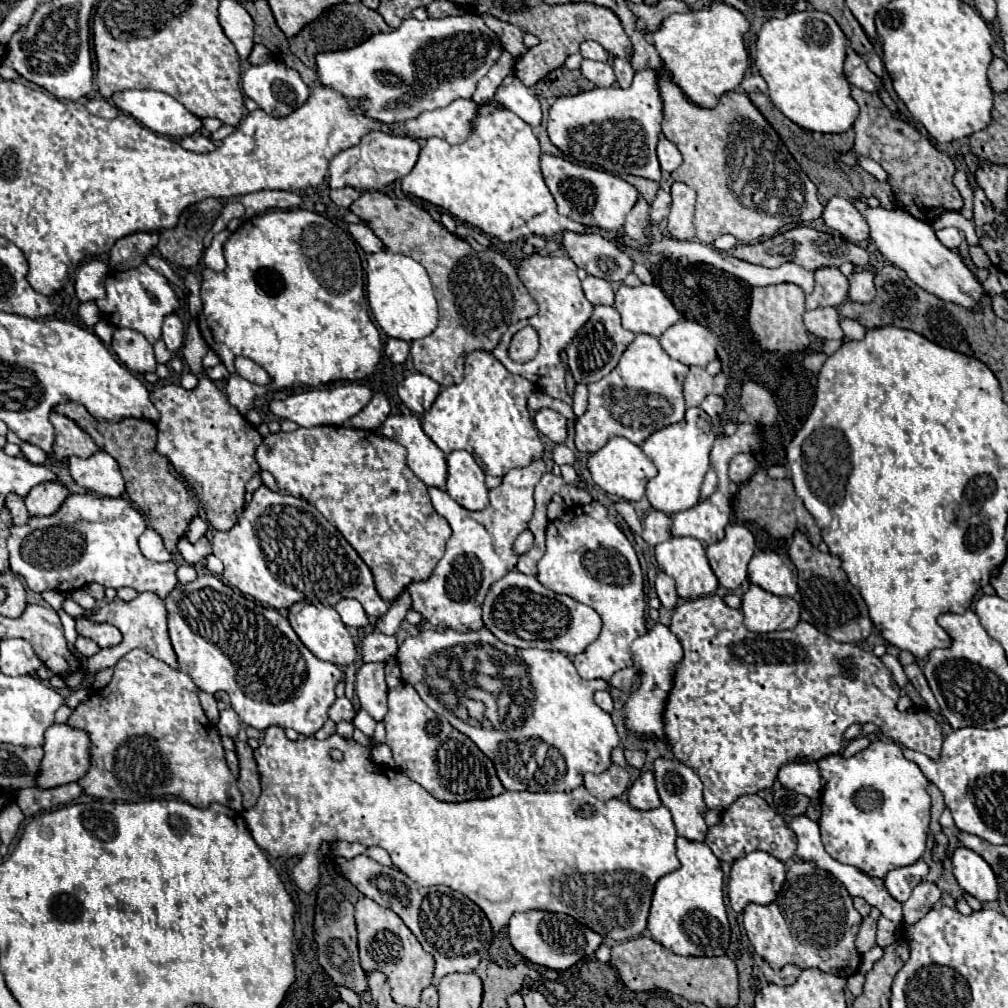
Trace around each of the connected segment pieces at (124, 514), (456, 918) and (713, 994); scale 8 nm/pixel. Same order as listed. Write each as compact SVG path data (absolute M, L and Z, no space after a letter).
M72 493L62 507L48 517L30 517L26 525L14 525L10 529L8 537L8 551L10 551L10 569L24 579L24 583L34 593L44 593L48 589L60 591L60 593L72 593L74 589L86 587L88 583L100 583L104 587L120 589L120 587L132 587L138 593L156 593L160 599L164 599L178 583L176 565L174 563L154 563L148 561L138 547L138 537L146 531L146 521L138 513L138 509L118 497L100 497L94 493Z
M358 855L350 861L336 859L348 881L366 897L374 899L378 905L392 909L406 927L414 933L426 953L434 957L434 979L442 979L450 973L474 971L480 959L490 951L492 945L492 925L484 911L470 901L466 895L446 887L422 887L410 877L406 877L396 867L384 867L366 855Z
M634 937L612 947L610 961L624 985L630 991L670 991L688 999L690 1003L704 1003L706 1007L734 1007L738 1003L736 965L726 957L684 957L676 955L650 937Z

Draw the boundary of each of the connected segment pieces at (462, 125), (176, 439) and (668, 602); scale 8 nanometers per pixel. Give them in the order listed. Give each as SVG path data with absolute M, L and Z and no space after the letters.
M456 99L448 107L422 113L418 119L390 125L390 131L406 133L416 139L440 137L448 143L460 143L470 133L470 123L476 117L478 105L470 99Z
M190 323L182 355L188 369L198 377L198 385L192 391L176 385L164 385L150 393L150 399L160 413L156 451L168 457L174 469L188 481L206 509L210 525L216 531L228 531L232 525L236 525L244 509L246 483L260 471L254 451L260 445L262 435L234 405L230 405L228 397L215 383L204 375L200 365L206 351L208 345L200 335L198 325Z
M658 573L658 577L656 577L656 593L658 593L658 599L660 599L660 603L662 603L664 609L672 611L678 605L676 583L666 573Z

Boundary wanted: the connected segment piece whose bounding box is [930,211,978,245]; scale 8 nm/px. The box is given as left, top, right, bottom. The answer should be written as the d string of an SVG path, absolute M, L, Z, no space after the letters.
M946 211L946 213L938 215L938 217L930 223L930 227L932 227L934 231L940 231L940 229L944 229L944 227L958 227L958 229L962 229L962 231L970 237L970 245L976 245L976 243L978 243L978 237L976 237L976 233L974 233L974 225L972 225L970 221L966 221L958 211Z

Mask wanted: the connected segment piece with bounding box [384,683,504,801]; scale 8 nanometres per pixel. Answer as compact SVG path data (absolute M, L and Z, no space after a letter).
M408 683L388 691L386 743L392 749L396 767L412 781L422 785L440 801L468 801L480 797L500 795L504 791L492 761L460 731L456 731L446 717L436 715Z

